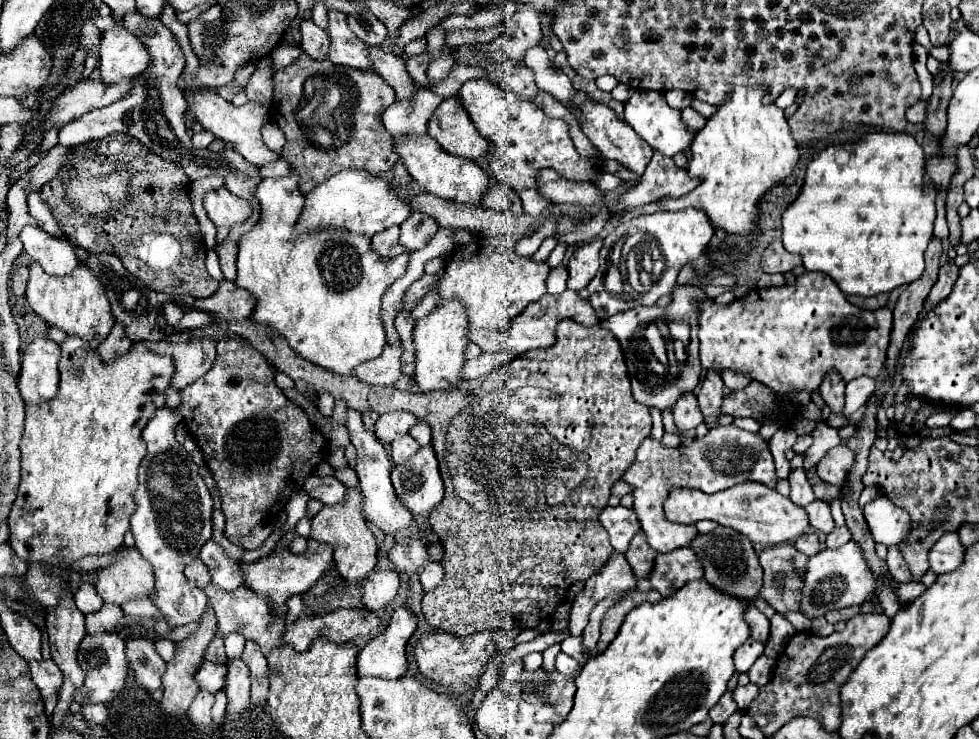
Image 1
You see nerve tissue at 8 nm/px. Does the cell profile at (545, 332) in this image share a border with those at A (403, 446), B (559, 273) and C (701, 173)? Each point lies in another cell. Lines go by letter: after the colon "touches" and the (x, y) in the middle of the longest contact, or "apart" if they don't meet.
A: apart
B: touches (556, 294)
C: apart

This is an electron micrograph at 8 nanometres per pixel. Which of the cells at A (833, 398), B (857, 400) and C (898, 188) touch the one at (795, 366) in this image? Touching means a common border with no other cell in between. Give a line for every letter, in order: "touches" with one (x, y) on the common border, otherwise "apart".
A: touches (828, 373)
B: touches (860, 377)
C: touches (831, 279)

